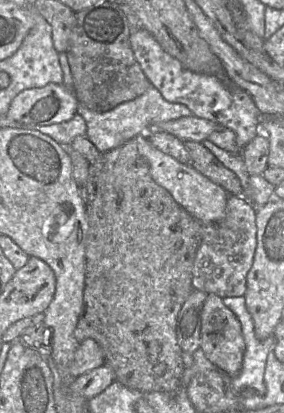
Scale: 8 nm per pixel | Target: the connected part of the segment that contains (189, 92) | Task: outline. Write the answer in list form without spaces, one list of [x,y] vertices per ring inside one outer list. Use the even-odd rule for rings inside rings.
[[[144,29],[132,30],[130,45],[144,74],[165,100],[184,104],[192,111],[193,115],[211,120],[220,127],[231,129],[236,134],[240,150],[243,150],[261,132],[261,113],[252,97],[247,91],[236,85],[229,76],[224,85],[215,76],[186,69],[179,60],[161,47],[151,33]]]

